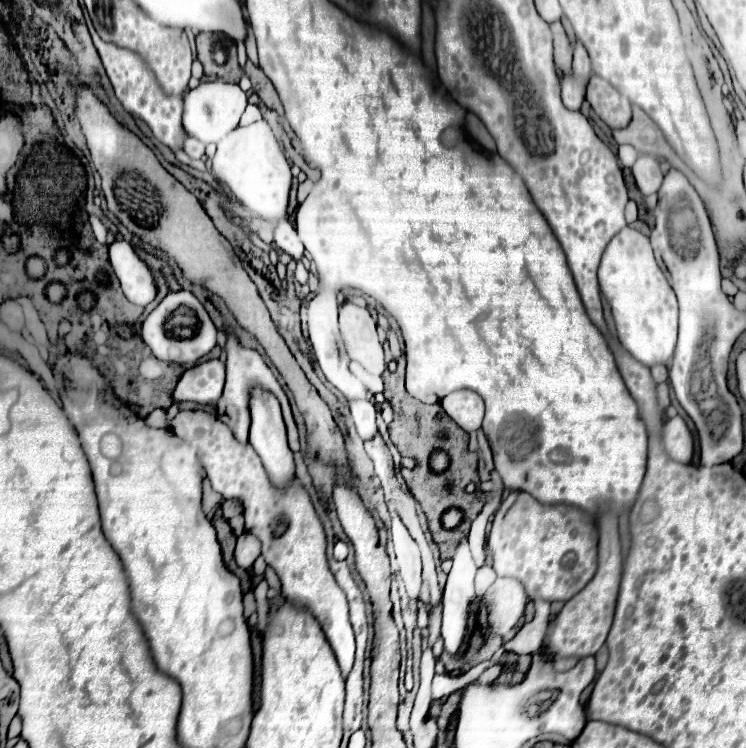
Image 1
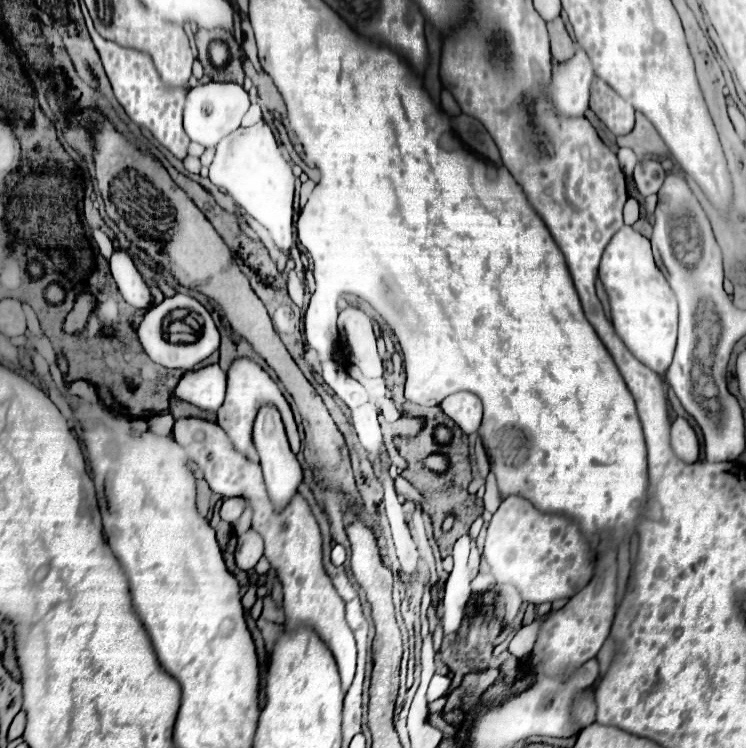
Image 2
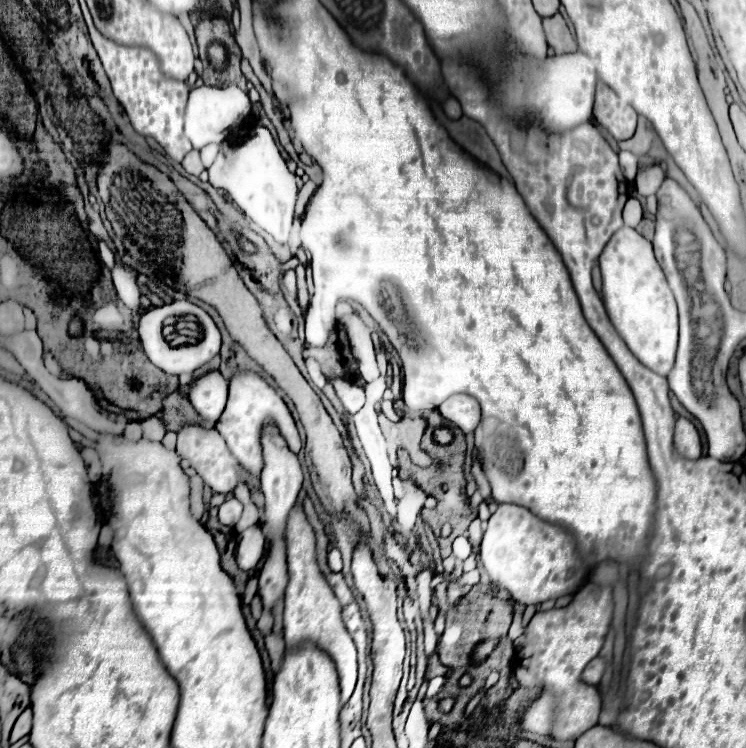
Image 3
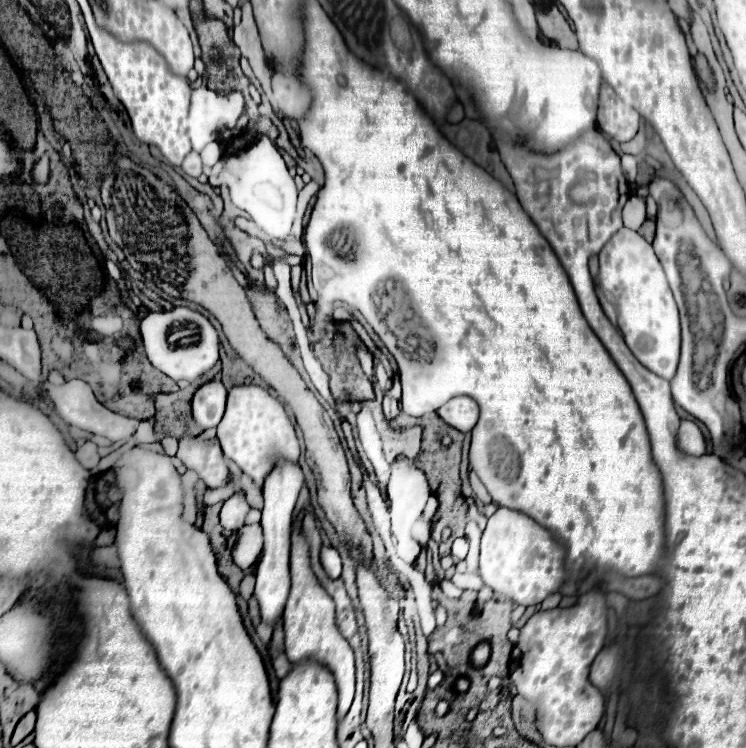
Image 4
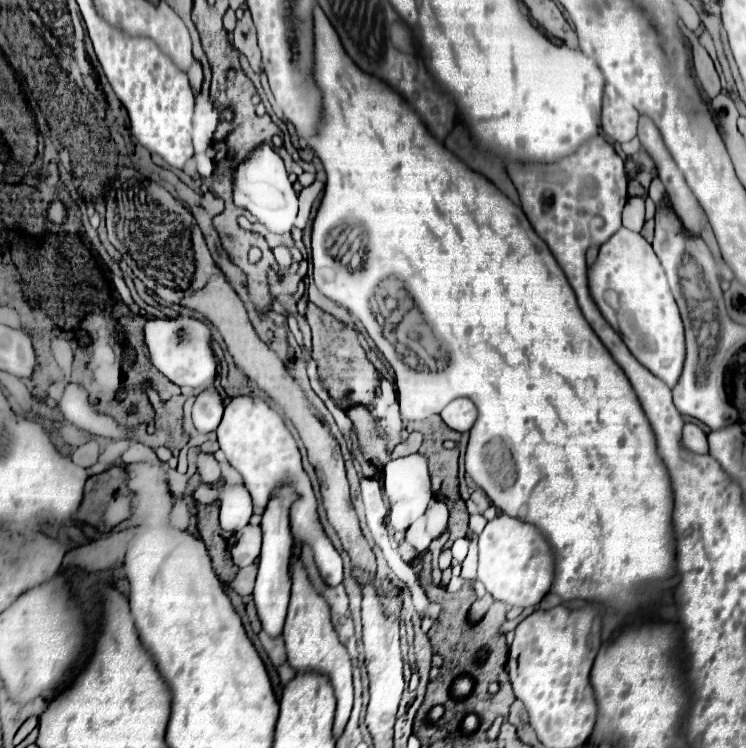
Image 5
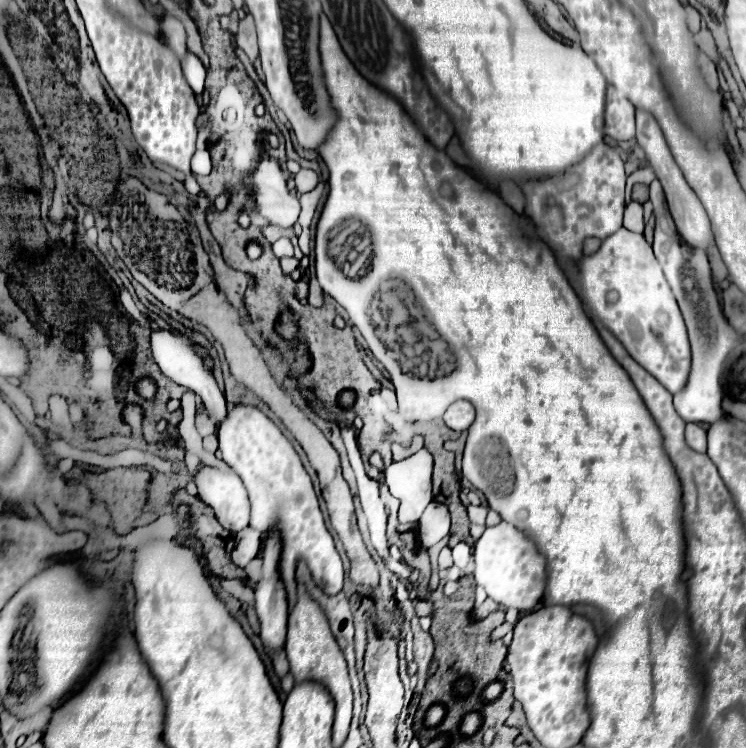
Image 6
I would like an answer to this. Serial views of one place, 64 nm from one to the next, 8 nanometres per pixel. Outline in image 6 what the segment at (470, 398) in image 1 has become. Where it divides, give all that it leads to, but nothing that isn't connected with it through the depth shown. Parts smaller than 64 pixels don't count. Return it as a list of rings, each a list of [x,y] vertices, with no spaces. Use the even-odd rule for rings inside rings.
[[[458,400],[454,402],[446,414],[444,414],[444,422],[448,428],[452,428],[454,432],[462,432],[468,430],[470,424],[474,422],[474,406],[468,400]]]

